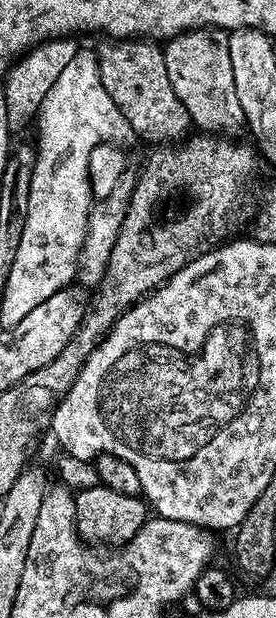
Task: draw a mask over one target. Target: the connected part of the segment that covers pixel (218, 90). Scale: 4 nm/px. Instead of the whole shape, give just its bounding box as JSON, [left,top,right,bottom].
[164,28,246,136]

